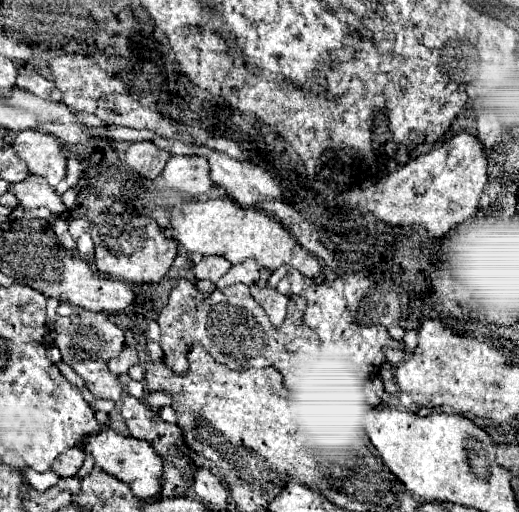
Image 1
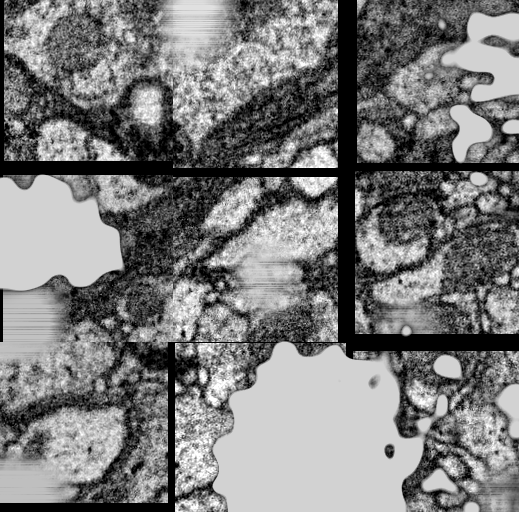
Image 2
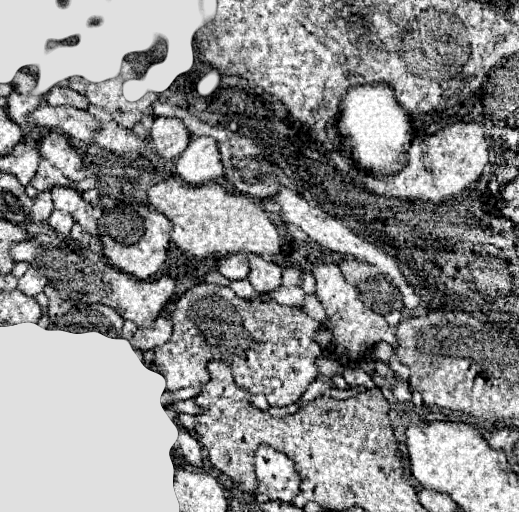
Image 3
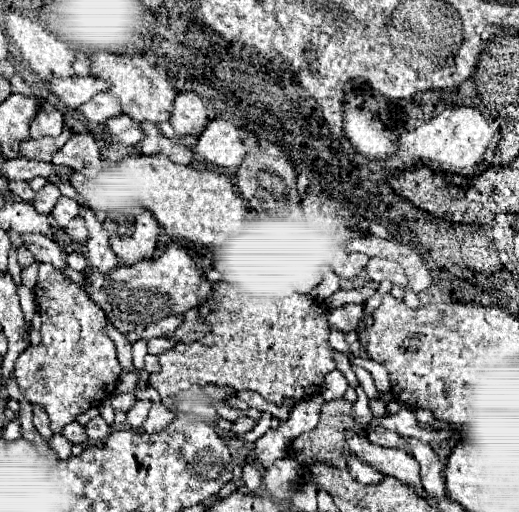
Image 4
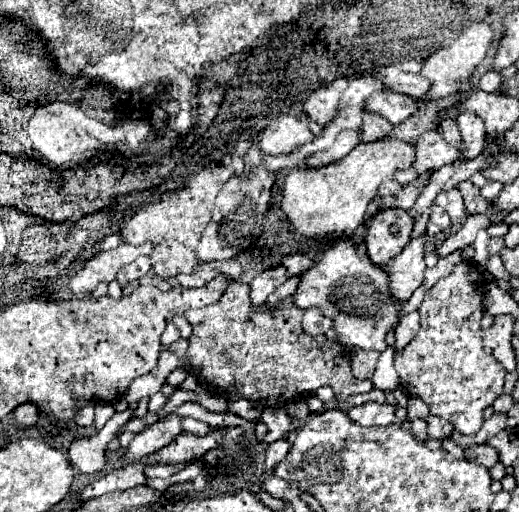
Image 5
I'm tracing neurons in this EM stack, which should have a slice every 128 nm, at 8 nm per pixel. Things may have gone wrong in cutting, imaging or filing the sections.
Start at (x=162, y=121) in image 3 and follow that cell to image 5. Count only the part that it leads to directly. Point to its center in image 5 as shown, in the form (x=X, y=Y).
(x=321, y=105)

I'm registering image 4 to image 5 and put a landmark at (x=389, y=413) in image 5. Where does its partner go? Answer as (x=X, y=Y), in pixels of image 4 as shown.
(x=129, y=413)

